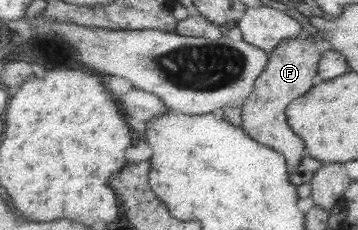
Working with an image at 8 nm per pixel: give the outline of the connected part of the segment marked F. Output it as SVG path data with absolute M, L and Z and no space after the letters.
M309 34L287 38L269 53L267 69L260 75L251 98L243 109L243 126L256 142L264 143L274 150L280 151L287 158L289 172L295 171L307 154L304 139L300 138L290 126L287 117L287 106L292 101L308 94L318 83L319 66L323 51L318 48L316 40Z

